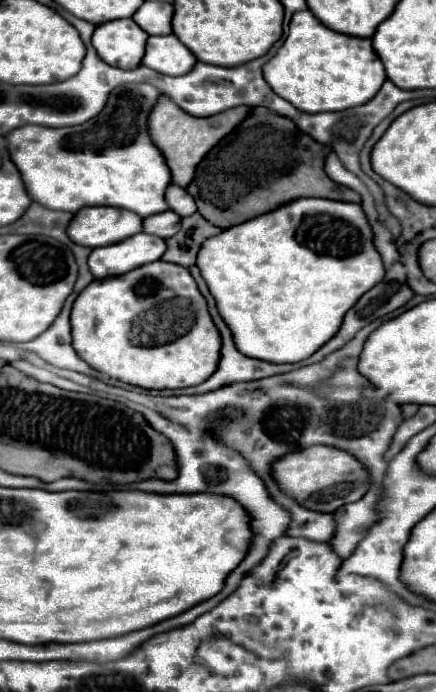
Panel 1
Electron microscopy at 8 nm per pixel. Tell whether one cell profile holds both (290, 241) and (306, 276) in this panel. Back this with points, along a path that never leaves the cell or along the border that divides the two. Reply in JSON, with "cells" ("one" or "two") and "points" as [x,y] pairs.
{"cells":"one","points":[[293,269]]}

